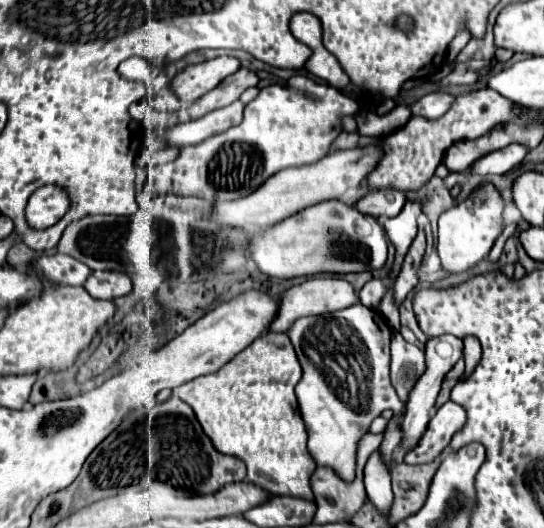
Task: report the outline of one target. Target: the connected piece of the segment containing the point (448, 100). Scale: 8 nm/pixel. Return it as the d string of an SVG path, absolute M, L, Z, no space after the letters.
M428 93L428 95L420 97L418 101L414 101L410 105L410 111L414 117L438 119L448 111L448 107L452 105L452 99L454 97L448 93Z

